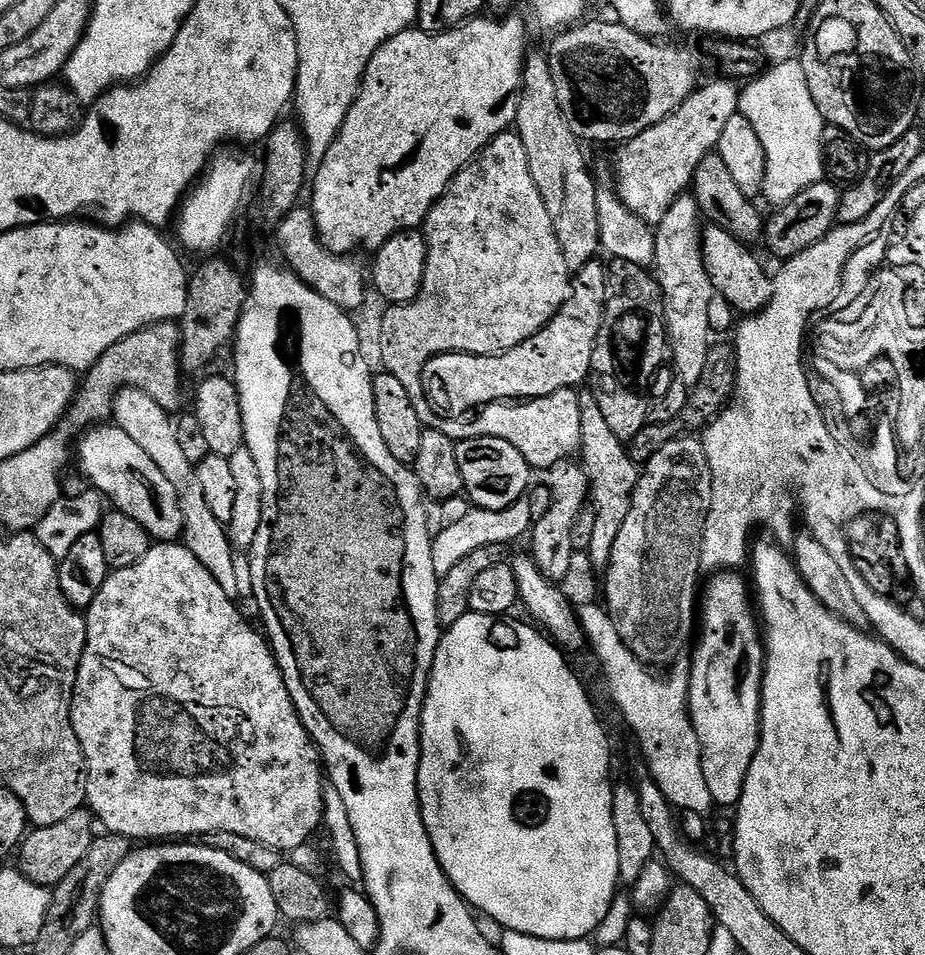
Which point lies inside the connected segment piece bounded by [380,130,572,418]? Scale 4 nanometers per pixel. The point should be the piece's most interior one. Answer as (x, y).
(496, 276)

